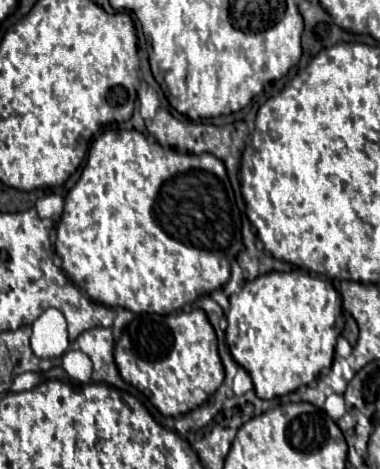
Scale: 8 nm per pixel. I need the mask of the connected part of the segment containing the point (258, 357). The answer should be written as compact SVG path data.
M296 269L290 272L269 272L259 275L255 281L247 281L239 295L229 297L230 325L235 323L235 331L226 331L226 340L231 347L231 355L253 379L255 391L261 399L273 399L295 391L301 385L309 385L321 371L331 367L335 355L335 341L343 331L343 305L335 287L311 273Z

